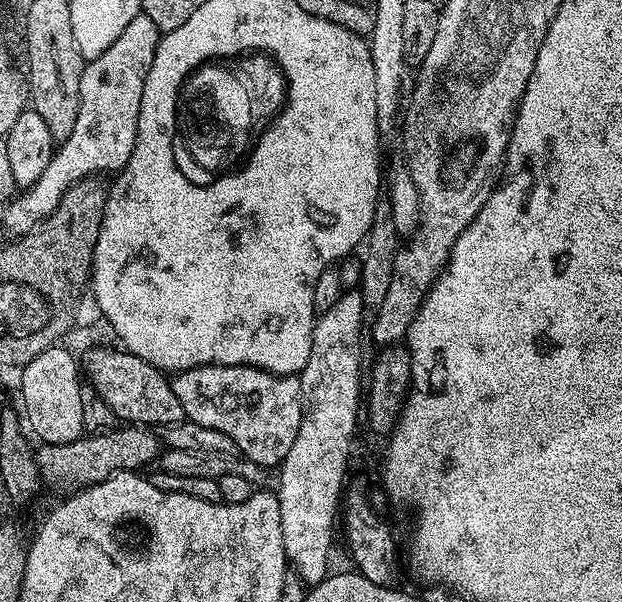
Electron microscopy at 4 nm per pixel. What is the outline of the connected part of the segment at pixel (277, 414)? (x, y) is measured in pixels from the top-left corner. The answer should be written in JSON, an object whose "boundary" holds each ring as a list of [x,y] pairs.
{"boundary":[[[195,366],[189,370],[181,370],[171,375],[170,381],[174,388],[174,396],[178,396],[179,402],[182,404],[182,412],[187,421],[194,424],[202,424],[202,428],[214,428],[217,432],[226,432],[226,436],[230,436],[230,440],[234,440],[237,451],[249,462],[258,464],[265,468],[279,467],[282,460],[286,460],[286,452],[290,452],[294,440],[298,436],[298,428],[302,424],[302,388],[300,387],[300,379],[295,374],[271,374],[265,370],[259,370],[253,366]]]}

